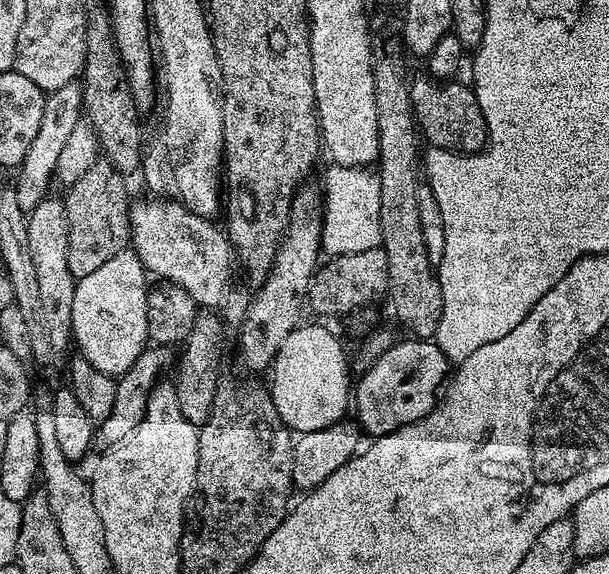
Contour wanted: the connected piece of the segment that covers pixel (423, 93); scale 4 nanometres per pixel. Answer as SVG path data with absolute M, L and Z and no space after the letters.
M432 77L417 78L407 86L409 100L413 105L413 119L422 139L429 141L430 147L438 150L452 150L463 154L478 154L484 150L489 133L485 127L485 117L477 103L472 89L461 80L441 81Z

